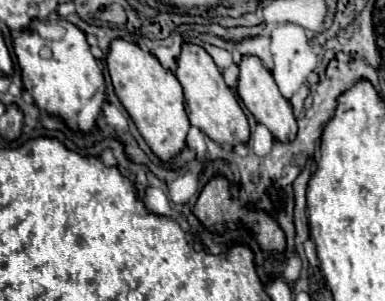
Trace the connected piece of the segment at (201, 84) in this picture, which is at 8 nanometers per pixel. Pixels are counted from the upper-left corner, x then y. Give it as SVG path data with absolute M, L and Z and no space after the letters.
M183 43L179 59L177 59L175 75L185 91L185 111L189 115L191 125L199 127L203 133L207 133L217 143L229 143L229 145L247 143L247 139L249 139L247 117L245 117L235 93L223 81L219 67L215 65L211 55L201 45Z

